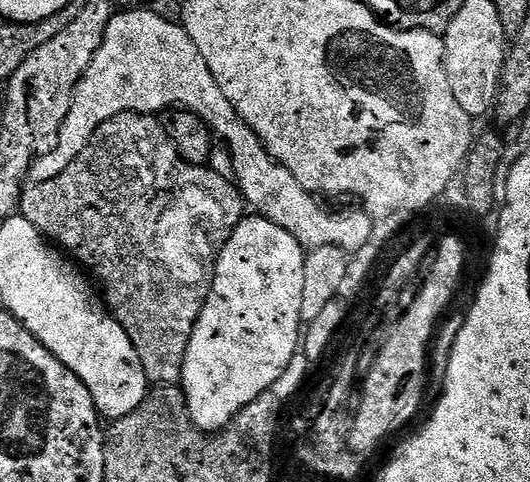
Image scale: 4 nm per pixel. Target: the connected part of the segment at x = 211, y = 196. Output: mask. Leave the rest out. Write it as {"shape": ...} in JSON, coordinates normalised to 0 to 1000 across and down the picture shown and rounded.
{"shape":[[[230,234],[191,255],[191,263],[183,263],[183,272],[172,295],[160,305],[160,313],[153,313],[153,322],[145,322],[145,330],[138,330],[138,338],[130,338],[130,346],[123,346],[123,355],[115,355],[115,363],[91,376],[53,382],[43,394],[43,407],[36,411],[34,440],[47,454],[55,454],[55,463],[62,463],[62,471],[70,471],[70,479],[79,483],[91,502],[102,504],[121,527],[140,535],[177,577],[183,591],[183,581],[187,581],[185,598],[191,608],[191,598],[194,598],[192,614],[198,618],[198,631],[217,666],[228,670],[236,695],[243,695],[243,703],[266,745],[266,761],[274,770],[279,793],[287,801],[338,799],[345,788],[349,728],[357,720],[364,678],[387,637],[398,602],[398,579],[406,573],[406,539],[413,535],[413,523],[425,512],[432,488],[440,488],[440,479],[462,448],[460,409],[451,398],[451,386],[443,376],[426,376],[391,342],[358,342],[355,334],[345,334],[334,305],[326,305],[319,280],[311,280],[306,249],[298,241],[281,234]]]}

